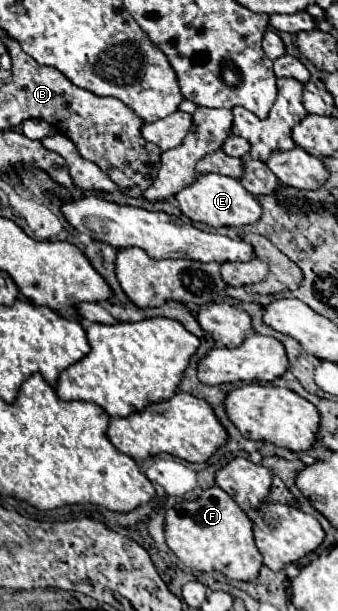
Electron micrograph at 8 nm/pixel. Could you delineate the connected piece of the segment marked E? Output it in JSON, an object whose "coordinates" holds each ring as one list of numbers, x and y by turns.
{"coordinates":[[208,173,208,175,198,175,196,183,188,185,186,189,182,189,176,197,180,211,198,223,210,225,214,229,230,225,230,227,242,227,242,225,252,225,262,217,262,209,260,203,256,201,256,197,252,193,248,193,240,181,232,179,232,177,224,177,218,173]]}

